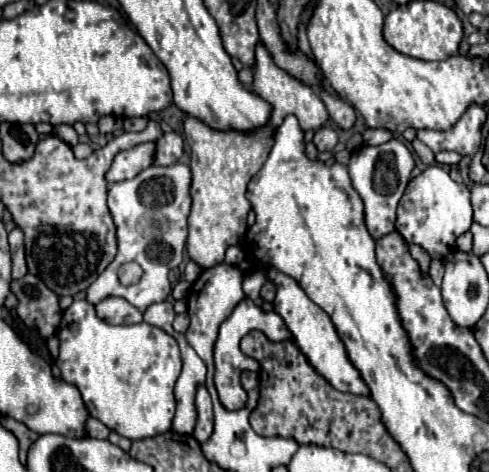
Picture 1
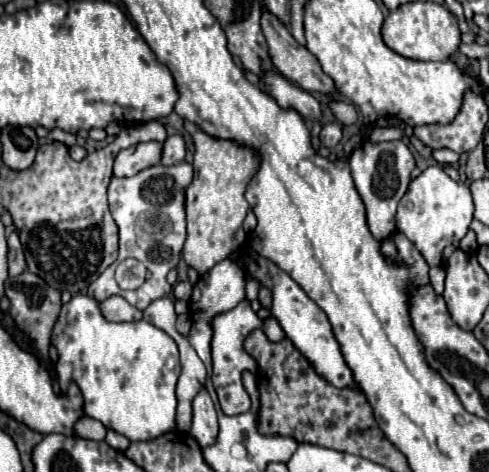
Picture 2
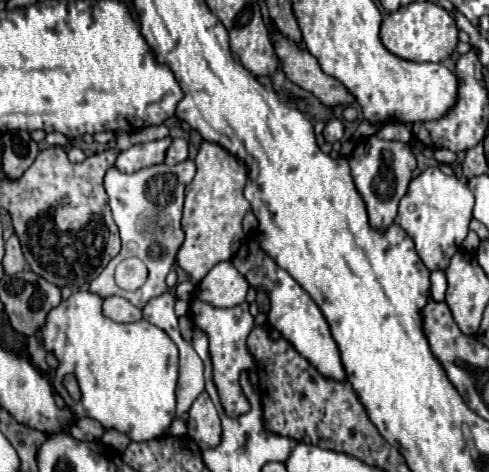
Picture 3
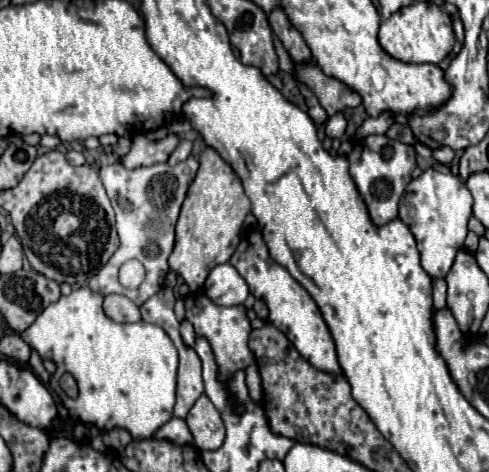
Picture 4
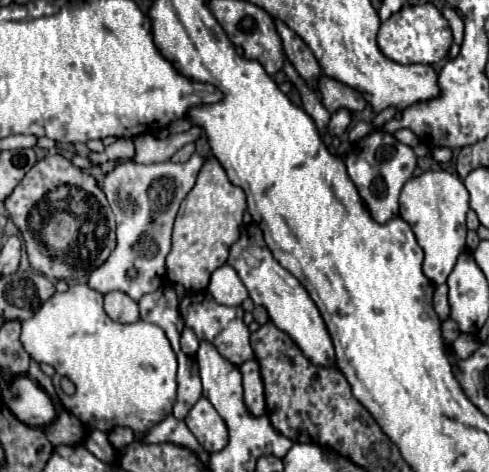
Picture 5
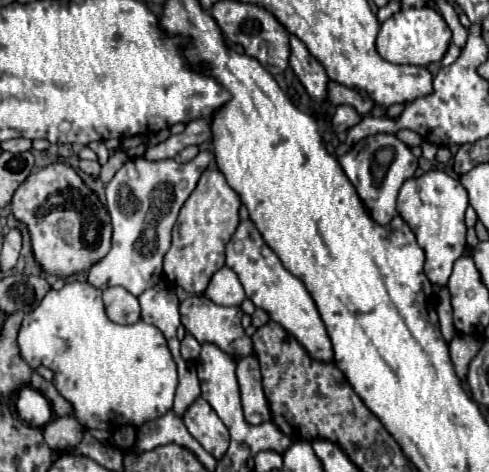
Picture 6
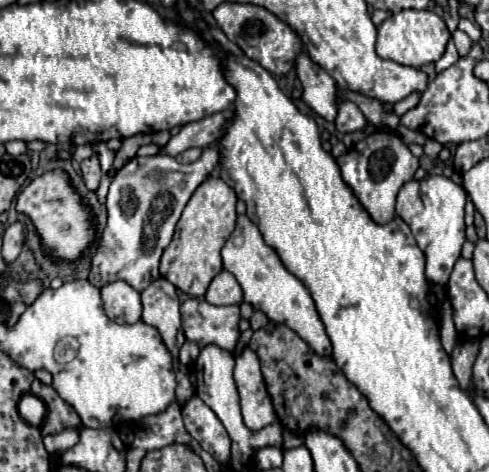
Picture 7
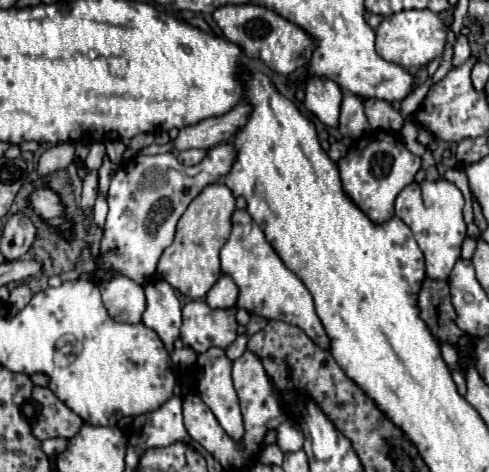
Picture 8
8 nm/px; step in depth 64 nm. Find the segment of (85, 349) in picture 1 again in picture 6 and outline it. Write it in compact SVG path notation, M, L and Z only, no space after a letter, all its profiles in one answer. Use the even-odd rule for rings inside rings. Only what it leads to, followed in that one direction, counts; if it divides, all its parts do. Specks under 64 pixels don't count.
M76 280L64 284L62 290L50 290L38 308L24 316L18 346L22 358L32 368L48 366L54 370L54 386L72 404L74 416L84 428L114 430L120 424L140 426L172 410L178 376L176 362L168 350L164 334L156 326L142 320L128 326L108 320L102 304L102 290L92 288L88 282Z

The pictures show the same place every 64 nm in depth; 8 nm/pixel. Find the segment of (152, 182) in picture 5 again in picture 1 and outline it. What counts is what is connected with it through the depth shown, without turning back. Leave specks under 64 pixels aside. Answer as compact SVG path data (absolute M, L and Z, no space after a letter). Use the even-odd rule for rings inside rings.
M172 164L166 168L150 166L132 180L116 182L108 188L108 208L116 226L118 252L108 268L86 290L86 300L90 304L98 304L110 296L122 296L144 312L150 304L166 300L168 274L183 260L188 238L186 220L190 214L190 168L186 164ZM126 262L138 262L142 268L142 278L134 286L124 288L118 280L118 268Z

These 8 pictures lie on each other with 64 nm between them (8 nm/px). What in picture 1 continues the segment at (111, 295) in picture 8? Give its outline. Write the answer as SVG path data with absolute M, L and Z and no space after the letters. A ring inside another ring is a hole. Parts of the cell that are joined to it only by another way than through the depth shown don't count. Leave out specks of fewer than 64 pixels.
M106 298L96 304L96 316L108 324L138 324L142 322L142 312L128 304L124 298Z

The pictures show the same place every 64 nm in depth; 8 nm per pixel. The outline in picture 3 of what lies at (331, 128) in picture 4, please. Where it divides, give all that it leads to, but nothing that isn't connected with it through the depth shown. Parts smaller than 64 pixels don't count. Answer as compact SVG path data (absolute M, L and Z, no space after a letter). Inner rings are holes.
M334 118L334 120L330 120L330 122L326 124L326 128L324 128L324 140L330 142L330 144L334 144L336 140L340 140L342 134L344 134L342 120L336 120L336 118Z

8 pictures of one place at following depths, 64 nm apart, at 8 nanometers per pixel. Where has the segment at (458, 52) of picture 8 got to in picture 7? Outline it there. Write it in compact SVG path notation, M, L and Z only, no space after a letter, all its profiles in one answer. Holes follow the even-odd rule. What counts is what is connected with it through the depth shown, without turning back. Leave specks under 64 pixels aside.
M456 30L456 32L452 34L452 40L454 40L454 44L456 44L460 56L466 56L468 50L470 50L470 44L472 44L472 40L468 38L468 34L462 32L462 30Z

